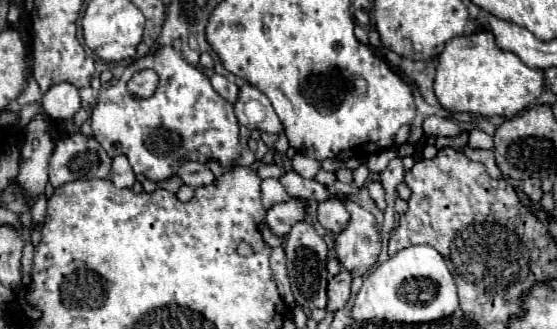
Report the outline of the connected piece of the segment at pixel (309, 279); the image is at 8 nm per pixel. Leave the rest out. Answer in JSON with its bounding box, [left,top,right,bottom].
[285,221,327,309]

